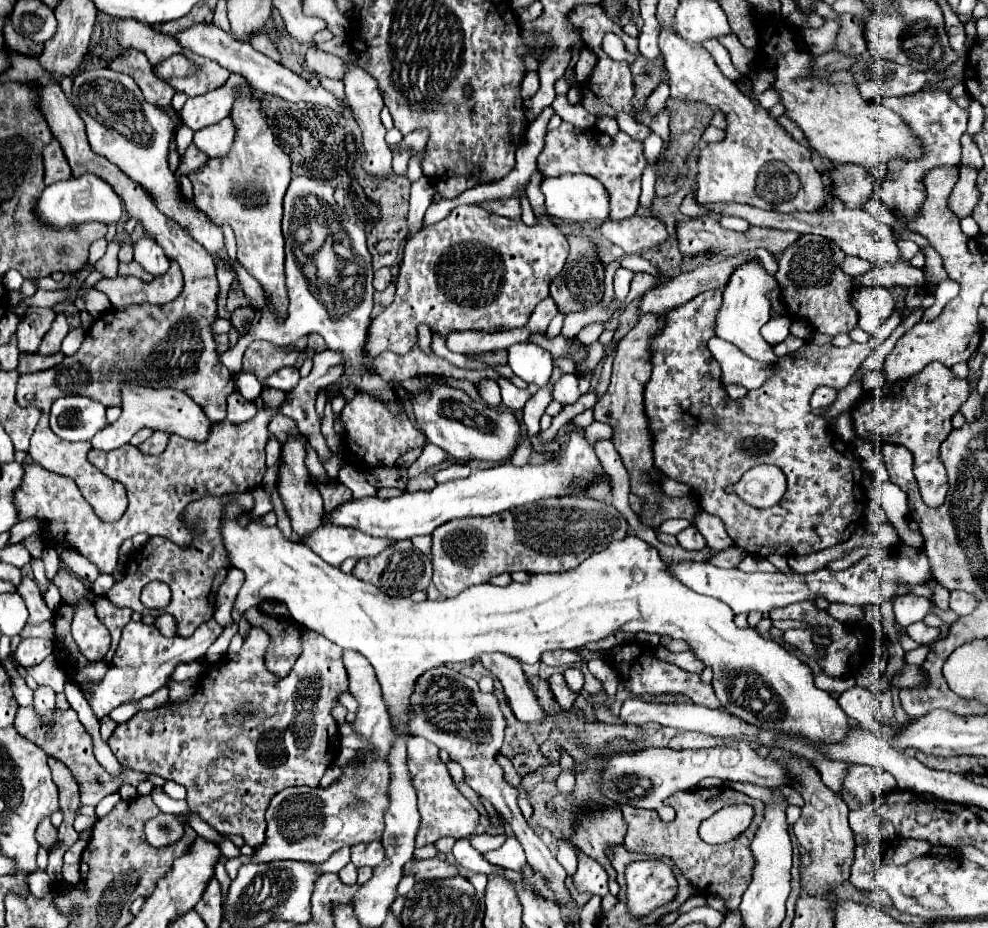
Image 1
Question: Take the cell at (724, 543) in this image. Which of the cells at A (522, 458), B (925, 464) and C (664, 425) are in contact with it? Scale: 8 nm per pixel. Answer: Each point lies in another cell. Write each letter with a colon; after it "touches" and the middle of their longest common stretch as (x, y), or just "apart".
A: apart
B: apart
C: touches (723, 524)

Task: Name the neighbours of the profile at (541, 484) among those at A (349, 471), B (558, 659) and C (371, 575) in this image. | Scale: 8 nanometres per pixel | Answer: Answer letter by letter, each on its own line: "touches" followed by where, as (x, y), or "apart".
A: touches (365, 495)
B: apart
C: touches (401, 539)

